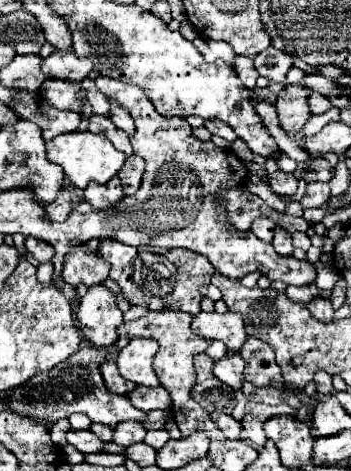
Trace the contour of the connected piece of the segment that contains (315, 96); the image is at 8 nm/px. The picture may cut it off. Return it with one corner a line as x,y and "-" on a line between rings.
313,91
311,93
311,99
309,99
309,107
311,107
313,113
325,113
331,107
331,101
327,97
323,97
321,93

